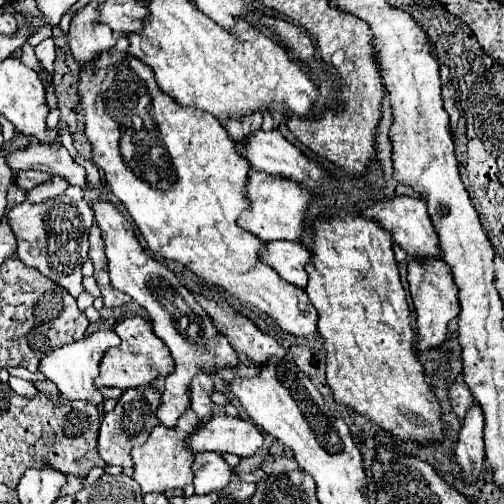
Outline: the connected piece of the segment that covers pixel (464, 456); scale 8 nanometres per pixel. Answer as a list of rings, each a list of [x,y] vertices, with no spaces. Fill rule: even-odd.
[[[473,402],[467,410],[459,442],[455,448],[455,458],[463,468],[465,480],[471,482],[485,468],[485,444],[483,444],[483,410],[479,402]]]

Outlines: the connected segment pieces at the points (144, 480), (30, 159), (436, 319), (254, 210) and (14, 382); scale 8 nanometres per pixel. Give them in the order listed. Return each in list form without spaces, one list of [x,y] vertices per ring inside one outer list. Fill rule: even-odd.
[[[187,408],[187,412],[179,418],[179,424],[175,424],[173,428],[155,426],[149,440],[143,446],[135,446],[135,450],[131,452],[135,460],[133,480],[141,486],[143,494],[165,492],[169,488],[183,488],[193,482],[191,464],[195,454],[191,454],[191,450],[187,448],[187,438],[191,436],[191,432],[195,432],[195,426],[199,426],[199,418],[193,414],[191,408]]]
[[[29,142],[25,148],[19,148],[7,154],[5,160],[13,172],[41,170],[41,172],[49,172],[49,174],[67,178],[71,186],[89,188],[85,180],[85,170],[69,156],[69,152],[61,144]]]
[[[431,258],[425,262],[417,262],[417,260],[409,262],[409,292],[417,312],[415,352],[433,350],[447,340],[447,326],[461,310],[457,302],[457,286],[453,282],[449,266],[441,258]]]
[[[251,170],[245,194],[249,200],[249,208],[237,218],[237,224],[241,228],[249,230],[263,242],[273,242],[273,240],[297,242],[299,240],[303,232],[303,212],[311,200],[307,188],[303,188],[299,182],[289,178],[279,178],[273,174]]]
[[[9,376],[9,384],[11,384],[11,388],[13,388],[17,394],[21,394],[21,396],[31,398],[31,396],[35,396],[35,394],[37,394],[37,388],[35,388],[35,386],[33,386],[29,380]]]

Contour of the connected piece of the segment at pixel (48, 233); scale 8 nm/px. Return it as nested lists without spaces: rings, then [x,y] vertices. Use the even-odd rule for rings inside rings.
[[[69,196],[49,198],[47,202],[13,204],[5,212],[5,220],[17,238],[17,256],[23,264],[37,268],[43,276],[63,286],[73,296],[83,292],[81,266],[87,260],[89,228],[93,226],[93,210],[85,200],[73,200]]]

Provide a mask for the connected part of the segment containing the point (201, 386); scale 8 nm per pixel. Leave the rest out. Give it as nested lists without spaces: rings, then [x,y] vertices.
[[[199,372],[199,376],[191,380],[189,394],[191,394],[191,408],[201,420],[213,416],[215,404],[211,402],[211,392],[213,392],[213,376],[211,374],[207,376],[207,372]]]

